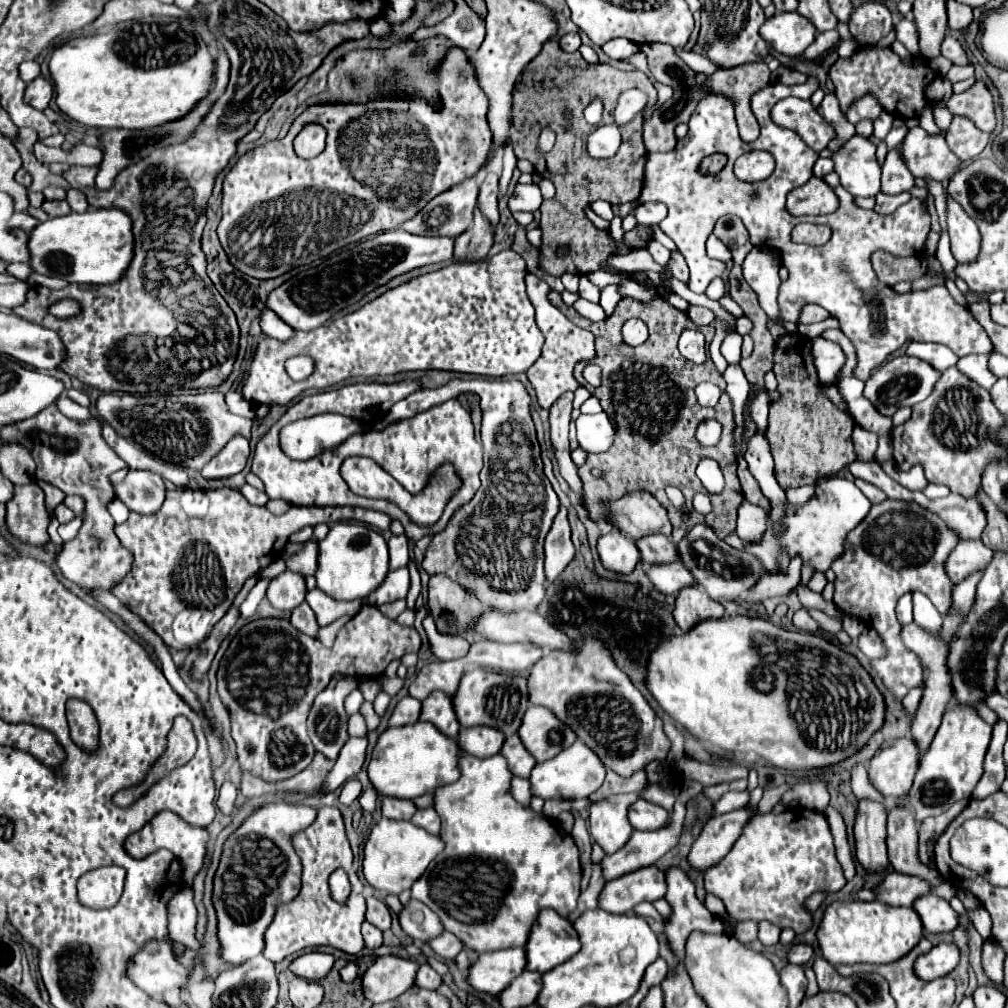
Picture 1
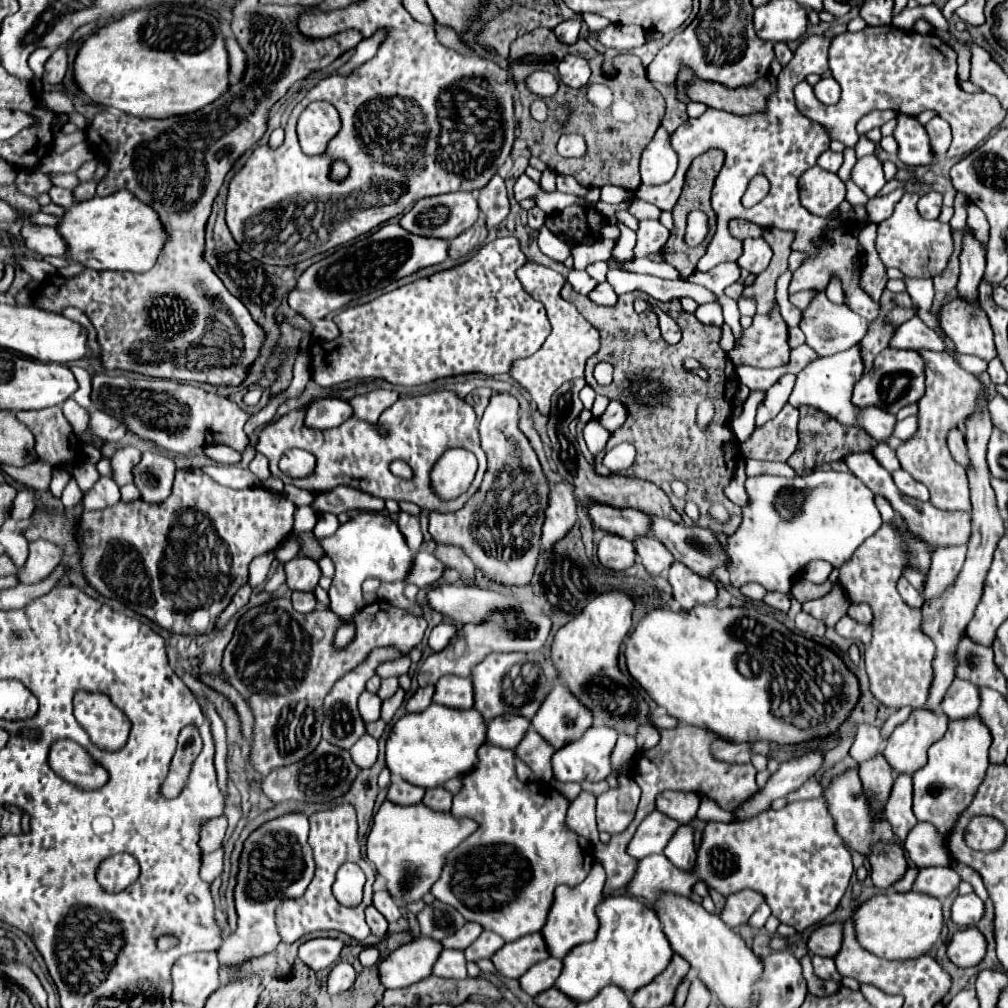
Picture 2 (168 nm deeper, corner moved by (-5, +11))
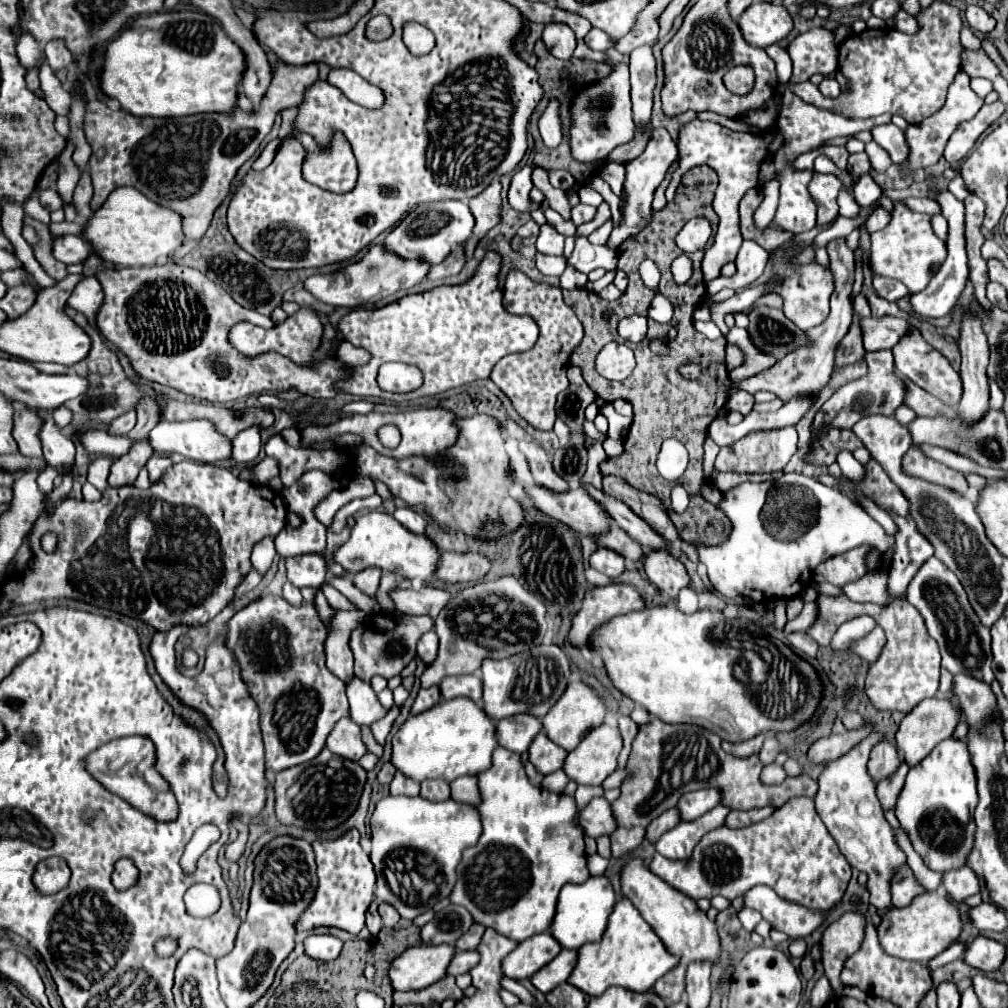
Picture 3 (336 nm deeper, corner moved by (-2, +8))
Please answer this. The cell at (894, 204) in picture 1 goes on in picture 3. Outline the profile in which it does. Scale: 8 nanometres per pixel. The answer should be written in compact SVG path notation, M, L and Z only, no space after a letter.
M879 206L879 208L869 216L869 220L865 222L865 226L867 226L869 232L877 232L877 230L881 230L881 228L885 228L885 226L889 224L889 218L891 218L891 214L889 214L885 208Z

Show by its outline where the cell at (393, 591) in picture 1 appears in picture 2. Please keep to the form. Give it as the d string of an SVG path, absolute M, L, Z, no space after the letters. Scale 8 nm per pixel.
M418 551L414 559L414 567L410 569L410 579L406 579L406 583L414 583L416 587L426 587L442 579L446 571L448 567L440 559L436 559L426 551Z

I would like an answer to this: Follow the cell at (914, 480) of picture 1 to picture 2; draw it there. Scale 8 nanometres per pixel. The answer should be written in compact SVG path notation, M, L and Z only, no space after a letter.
M876 445L874 449L872 449L872 455L878 459L878 463L880 465L884 465L888 471L894 471L894 469L900 469L898 467L898 459L896 459L896 455L894 455L894 449L890 449L888 445Z

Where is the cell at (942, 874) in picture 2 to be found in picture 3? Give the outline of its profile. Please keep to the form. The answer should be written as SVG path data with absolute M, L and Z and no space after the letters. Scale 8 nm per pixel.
M971 868L949 870L943 874L943 890L953 902L961 902L967 896L979 892L979 880Z

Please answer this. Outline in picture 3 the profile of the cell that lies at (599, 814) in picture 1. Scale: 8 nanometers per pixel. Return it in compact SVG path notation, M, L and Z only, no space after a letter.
M593 798L581 812L581 826L591 838L611 836L617 826L611 804L605 798Z

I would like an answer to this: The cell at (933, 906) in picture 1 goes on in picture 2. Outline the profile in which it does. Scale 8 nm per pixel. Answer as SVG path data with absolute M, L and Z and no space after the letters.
M958 895L952 905L952 921L962 927L972 927L984 917L984 901L976 895Z

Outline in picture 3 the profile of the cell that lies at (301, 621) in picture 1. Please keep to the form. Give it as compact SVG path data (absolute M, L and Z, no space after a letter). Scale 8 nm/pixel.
M287 582L287 584L283 586L283 598L285 598L289 604L293 604L293 606L301 606L301 604L303 604L301 590L295 588L291 582Z

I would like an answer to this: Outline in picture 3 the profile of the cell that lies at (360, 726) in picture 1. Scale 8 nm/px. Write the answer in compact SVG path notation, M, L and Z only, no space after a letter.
M353 678L347 684L347 698L351 706L351 718L359 726L369 726L387 714L387 710L377 700L377 694L373 692L373 688L359 678Z

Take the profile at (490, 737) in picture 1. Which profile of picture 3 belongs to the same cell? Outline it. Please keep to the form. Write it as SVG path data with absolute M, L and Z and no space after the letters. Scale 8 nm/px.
M519 714L513 718L501 718L497 722L497 742L507 750L515 750L517 754L527 752L535 734L541 732L539 718L531 714Z

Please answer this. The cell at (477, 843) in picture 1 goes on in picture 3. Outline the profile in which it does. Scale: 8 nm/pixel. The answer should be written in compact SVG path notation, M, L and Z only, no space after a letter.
M497 748L493 754L493 764L489 770L477 776L481 802L477 806L483 822L483 846L471 846L463 852L457 870L455 890L449 900L467 908L475 922L499 930L499 934L521 942L529 936L549 930L555 916L555 904L559 890L565 884L581 884L589 878L583 832L573 826L573 816L577 812L575 800L565 794L553 794L545 788L531 786L527 774L519 762L519 754Z

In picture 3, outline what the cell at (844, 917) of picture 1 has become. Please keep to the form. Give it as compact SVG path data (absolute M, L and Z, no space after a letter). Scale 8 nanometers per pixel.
M923 892L919 898L911 900L909 906L895 908L891 906L887 912L881 914L881 922L877 926L879 944L887 954L893 958L913 960L927 964L931 958L941 954L951 940L955 940L961 934L963 922L957 912L957 906L939 892Z

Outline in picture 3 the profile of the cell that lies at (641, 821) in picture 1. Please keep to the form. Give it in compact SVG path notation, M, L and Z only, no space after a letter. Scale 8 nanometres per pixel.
M705 788L705 790L695 790L695 792L683 794L683 798L679 798L679 802L677 802L677 810L679 810L681 820L695 820L701 814L705 814L707 810L715 808L719 802L721 802L719 790Z

